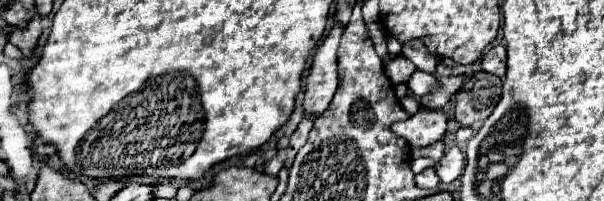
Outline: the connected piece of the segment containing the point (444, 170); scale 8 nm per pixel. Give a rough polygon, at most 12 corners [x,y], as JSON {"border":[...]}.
{"border":[[450,147],[436,173],[452,183],[464,171],[464,153]]}

